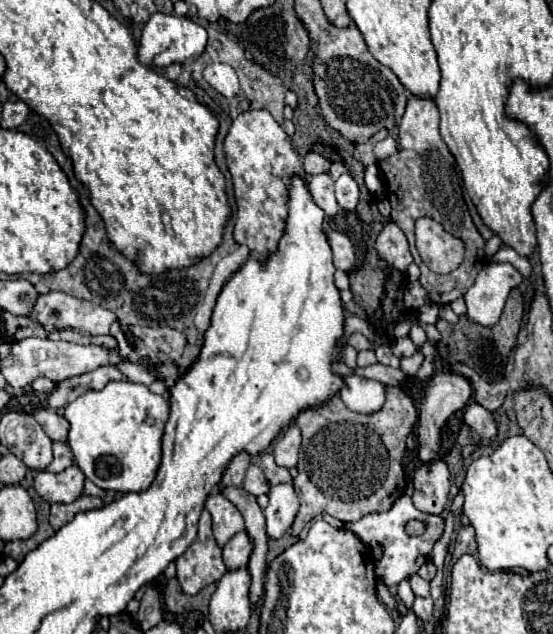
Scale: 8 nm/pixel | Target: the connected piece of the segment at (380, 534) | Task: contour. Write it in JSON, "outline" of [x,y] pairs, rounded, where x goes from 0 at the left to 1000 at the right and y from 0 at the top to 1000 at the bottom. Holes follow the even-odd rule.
{"outline":[[[725,782],[703,808],[693,808],[693,811],[664,811],[660,817],[638,823],[638,826],[627,826],[627,833],[660,858],[660,861],[689,861],[693,864],[693,877],[689,883],[678,886],[678,905],[685,912],[693,912],[693,918],[700,924],[718,924],[725,915],[736,915],[743,912],[747,905],[754,905],[754,899],[776,883],[776,874],[779,874],[779,864],[787,858],[787,852],[801,842],[801,817],[794,814],[783,814],[783,811],[769,811],[769,808],[758,808],[747,792],[743,792],[743,782]],[[740,820],[761,820],[769,823],[769,839],[761,845],[736,845],[732,842],[732,826]]]}

